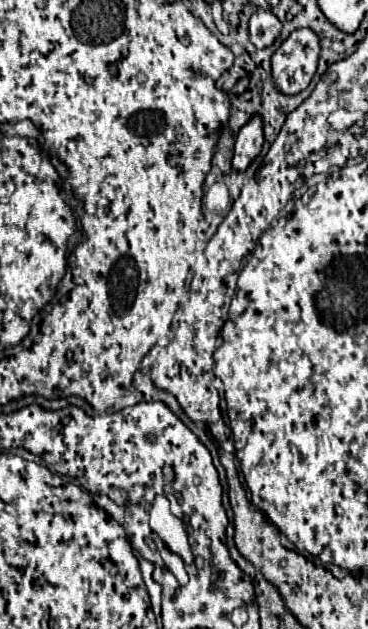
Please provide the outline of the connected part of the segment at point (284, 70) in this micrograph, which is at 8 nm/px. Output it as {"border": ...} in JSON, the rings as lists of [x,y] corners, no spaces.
{"border":[[[310,28],[294,30],[271,59],[276,87],[286,96],[306,90],[320,56],[320,40]]]}

